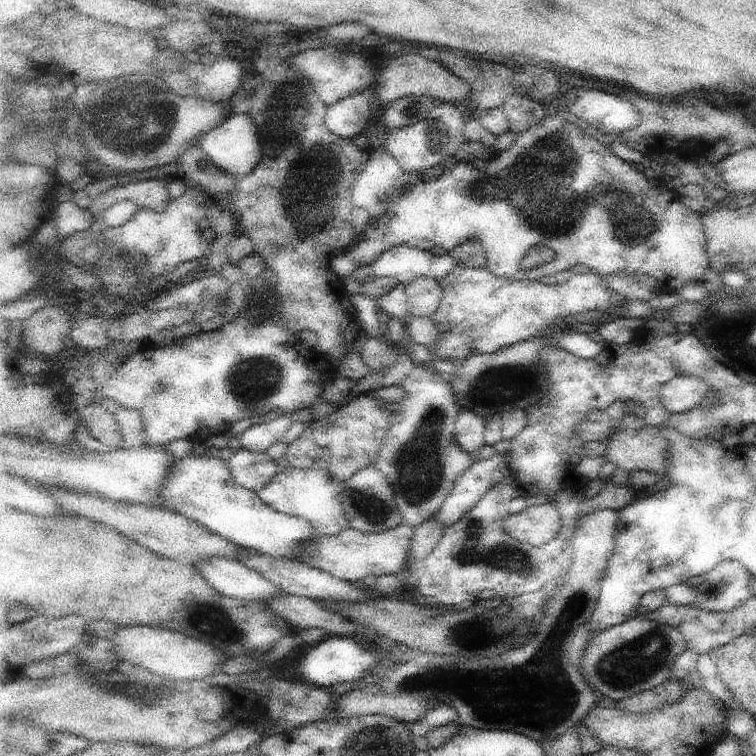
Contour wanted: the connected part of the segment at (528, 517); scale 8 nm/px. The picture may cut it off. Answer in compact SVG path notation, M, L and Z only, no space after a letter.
M548 502L527 506L522 512L509 514L502 526L514 540L541 547L558 536L562 518L557 505Z

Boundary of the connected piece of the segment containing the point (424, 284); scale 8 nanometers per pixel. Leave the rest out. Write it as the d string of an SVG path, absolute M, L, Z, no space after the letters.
M418 276L410 284L405 285L410 305L410 317L426 318L438 310L443 298L440 281L432 276Z

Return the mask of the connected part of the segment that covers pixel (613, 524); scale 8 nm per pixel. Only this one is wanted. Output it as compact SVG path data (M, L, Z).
M612 509L596 510L590 514L577 516L573 540L574 562L565 576L566 582L562 590L549 600L549 606L541 615L540 626L534 632L534 636L528 638L522 646L514 646L496 658L478 658L478 660L463 657L458 660L452 655L421 652L414 660L381 676L378 684L356 688L345 695L340 695L332 714L338 713L340 718L382 715L410 724L422 720L430 710L438 708L440 704L446 704L456 710L461 724L479 729L522 733L538 742L548 754L550 744L561 734L566 734L569 728L577 727L599 701L599 695L586 682L580 669L568 662L568 652L578 628L587 624L596 610L610 554L616 546L618 520L620 512Z

